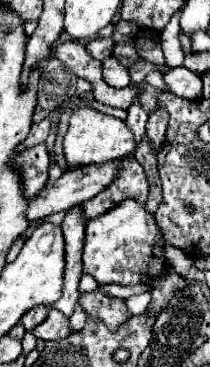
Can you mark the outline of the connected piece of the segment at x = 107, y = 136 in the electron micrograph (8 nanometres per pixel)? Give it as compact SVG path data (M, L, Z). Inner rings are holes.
M90 108L74 110L74 114L70 118L68 132L64 136L64 156L66 156L70 168L86 166L86 164L102 164L108 160L126 158L134 150L136 150L134 132L126 126L124 120L102 114L98 110L90 110Z

